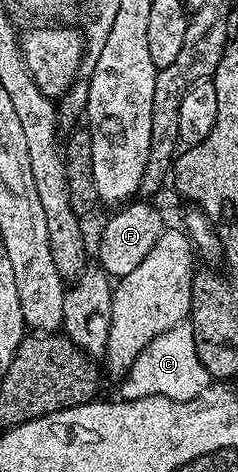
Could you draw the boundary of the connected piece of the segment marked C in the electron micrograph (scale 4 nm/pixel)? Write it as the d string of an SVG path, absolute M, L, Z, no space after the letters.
M184 320L155 337L137 356L132 368L120 381L120 397L124 401L131 401L159 395L178 402L188 402L210 389L212 382L211 374L197 356L196 337L193 336L191 323Z

